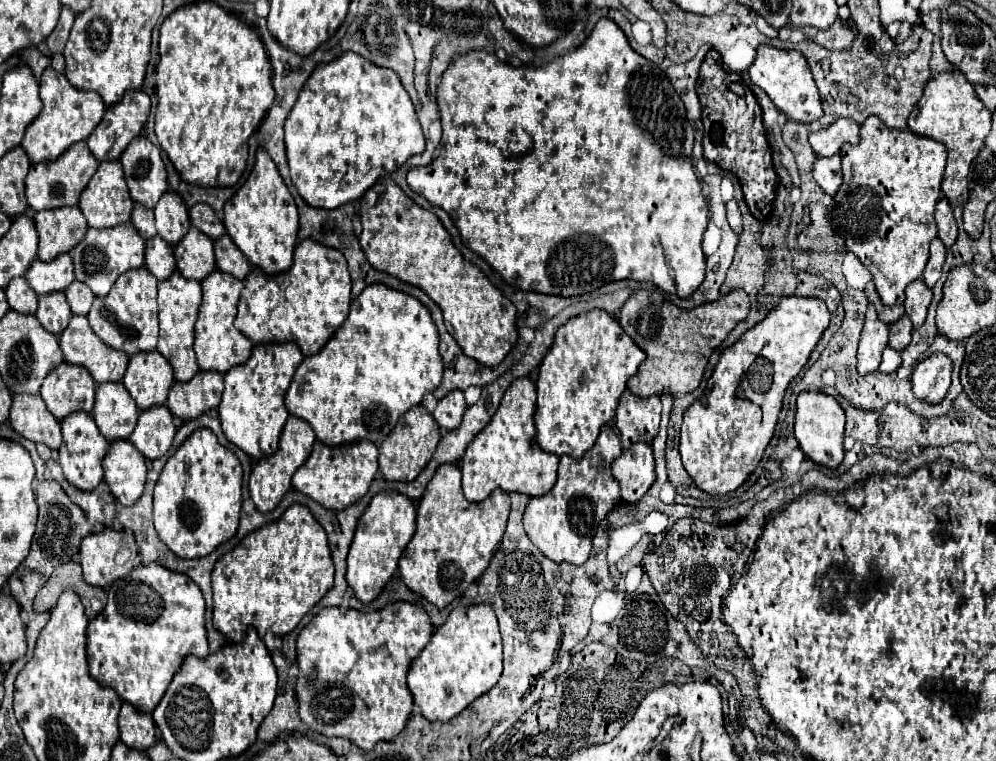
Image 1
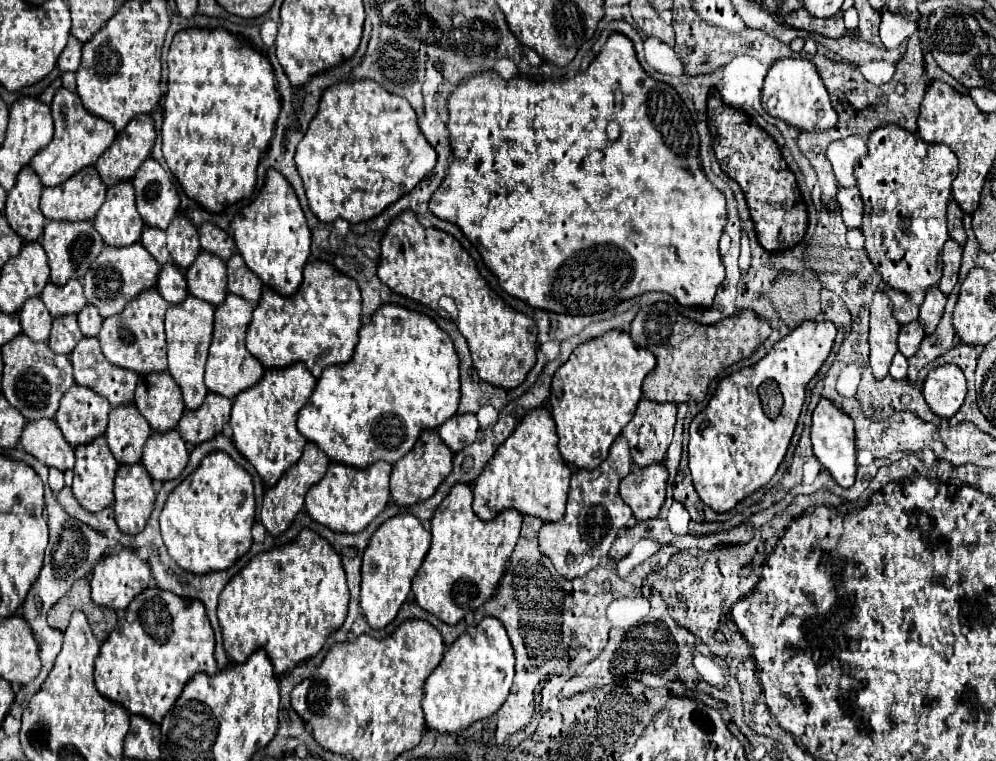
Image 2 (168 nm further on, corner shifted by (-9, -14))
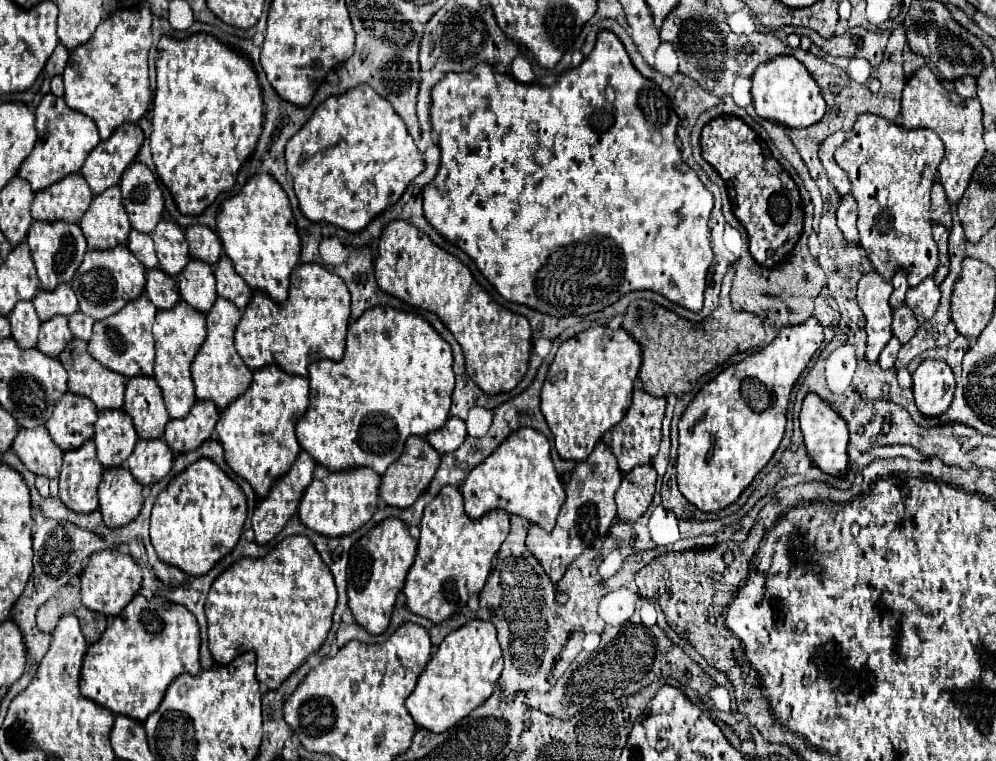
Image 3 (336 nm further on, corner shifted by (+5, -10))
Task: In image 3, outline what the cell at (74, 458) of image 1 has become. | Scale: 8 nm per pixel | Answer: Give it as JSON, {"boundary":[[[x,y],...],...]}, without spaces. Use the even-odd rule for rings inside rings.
{"boundary":[[[87,440],[73,452],[65,452],[59,476],[61,502],[79,514],[95,512],[99,508],[97,486],[101,482],[101,474],[103,466],[95,456],[93,440]]]}

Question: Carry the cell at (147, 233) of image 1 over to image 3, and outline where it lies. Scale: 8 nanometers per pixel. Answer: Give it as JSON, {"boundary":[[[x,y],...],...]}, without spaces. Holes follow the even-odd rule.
{"boundary":[[[131,230],[131,234],[129,234],[129,242],[127,242],[127,248],[137,256],[137,260],[139,260],[147,270],[157,268],[157,256],[155,256],[153,240],[151,240],[149,234],[143,234],[143,232],[137,232],[137,230]]]}

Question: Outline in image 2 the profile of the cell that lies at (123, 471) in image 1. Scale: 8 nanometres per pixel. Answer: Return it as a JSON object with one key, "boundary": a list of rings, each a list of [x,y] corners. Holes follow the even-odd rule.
{"boundary":[[[141,462],[119,466],[115,478],[115,504],[113,504],[117,526],[127,534],[139,534],[145,528],[153,504],[155,504],[155,492],[151,488],[151,476],[147,474],[145,466]]]}

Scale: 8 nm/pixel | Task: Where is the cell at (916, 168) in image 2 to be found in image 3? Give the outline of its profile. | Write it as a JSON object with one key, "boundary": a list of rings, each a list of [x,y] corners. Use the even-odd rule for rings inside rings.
{"boundary":[[[861,114],[845,144],[835,152],[837,164],[851,178],[851,194],[859,204],[859,246],[865,248],[873,268],[885,280],[891,280],[897,268],[905,268],[909,286],[915,286],[923,278],[933,276],[937,268],[929,194],[943,152],[941,138],[931,130],[905,130],[875,114]]]}

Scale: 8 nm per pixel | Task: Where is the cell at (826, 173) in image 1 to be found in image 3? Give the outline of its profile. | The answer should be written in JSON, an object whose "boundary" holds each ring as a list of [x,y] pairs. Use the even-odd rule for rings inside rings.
{"boundary":[[[851,194],[841,198],[841,206],[837,210],[837,224],[843,230],[847,242],[857,244],[857,202]]]}

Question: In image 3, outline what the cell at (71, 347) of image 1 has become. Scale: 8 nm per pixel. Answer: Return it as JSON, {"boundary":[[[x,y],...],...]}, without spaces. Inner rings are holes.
{"boundary":[[[85,340],[69,342],[67,348],[59,354],[59,360],[69,374],[69,390],[73,394],[87,396],[97,406],[99,412],[115,410],[115,408],[123,406],[123,392],[125,392],[125,382],[127,380],[121,374],[115,374],[115,372],[107,370],[103,364],[99,364],[97,360],[93,360],[93,356],[89,356],[89,352],[87,352],[87,342]]]}

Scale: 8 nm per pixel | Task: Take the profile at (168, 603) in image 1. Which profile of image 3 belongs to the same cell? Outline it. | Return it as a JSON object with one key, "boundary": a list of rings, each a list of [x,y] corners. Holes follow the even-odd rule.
{"boundary":[[[137,594],[117,618],[107,626],[101,640],[91,644],[85,660],[83,660],[83,672],[81,672],[81,694],[85,698],[93,700],[95,704],[101,704],[109,708],[113,714],[129,716],[137,722],[145,722],[149,714],[153,714],[163,696],[167,686],[179,676],[179,674],[197,674],[201,670],[199,666],[199,626],[193,614],[187,612],[187,608],[181,608],[179,604],[169,604],[169,600],[161,596],[149,596]]]}

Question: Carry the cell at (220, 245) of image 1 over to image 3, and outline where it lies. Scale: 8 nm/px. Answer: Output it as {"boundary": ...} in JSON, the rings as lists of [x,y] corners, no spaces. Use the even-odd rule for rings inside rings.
{"boundary":[[[223,254],[221,260],[213,266],[213,274],[217,278],[217,294],[231,300],[239,310],[245,310],[247,302],[251,300],[251,288],[235,272],[227,254]]]}

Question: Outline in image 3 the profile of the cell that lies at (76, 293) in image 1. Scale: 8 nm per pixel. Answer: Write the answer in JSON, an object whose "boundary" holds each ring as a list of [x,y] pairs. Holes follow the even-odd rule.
{"boundary":[[[75,312],[71,318],[69,318],[69,328],[73,332],[75,338],[79,340],[89,340],[91,338],[91,328],[93,328],[95,320],[91,320],[89,316],[85,316],[83,312]]]}

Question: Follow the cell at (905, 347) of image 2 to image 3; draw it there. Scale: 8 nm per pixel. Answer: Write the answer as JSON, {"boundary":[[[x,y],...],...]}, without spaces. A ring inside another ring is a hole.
{"boundary":[[[905,304],[893,312],[893,336],[897,336],[901,340],[901,344],[911,340],[917,326],[919,326],[917,318]]]}

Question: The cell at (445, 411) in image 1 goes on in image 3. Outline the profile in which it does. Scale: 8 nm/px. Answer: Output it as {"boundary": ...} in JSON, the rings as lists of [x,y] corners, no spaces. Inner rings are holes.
{"boundary":[[[449,418],[445,422],[443,428],[439,428],[437,432],[431,432],[425,436],[427,442],[439,452],[439,454],[447,454],[457,450],[463,440],[467,438],[467,430],[465,430],[465,422],[461,418]]]}

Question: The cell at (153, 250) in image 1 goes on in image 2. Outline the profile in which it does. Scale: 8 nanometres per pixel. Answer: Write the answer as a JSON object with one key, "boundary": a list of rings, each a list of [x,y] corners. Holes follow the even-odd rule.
{"boundary":[[[173,262],[163,264],[157,280],[157,290],[171,304],[183,302],[187,296],[187,282],[183,276],[183,270],[179,270]]]}

